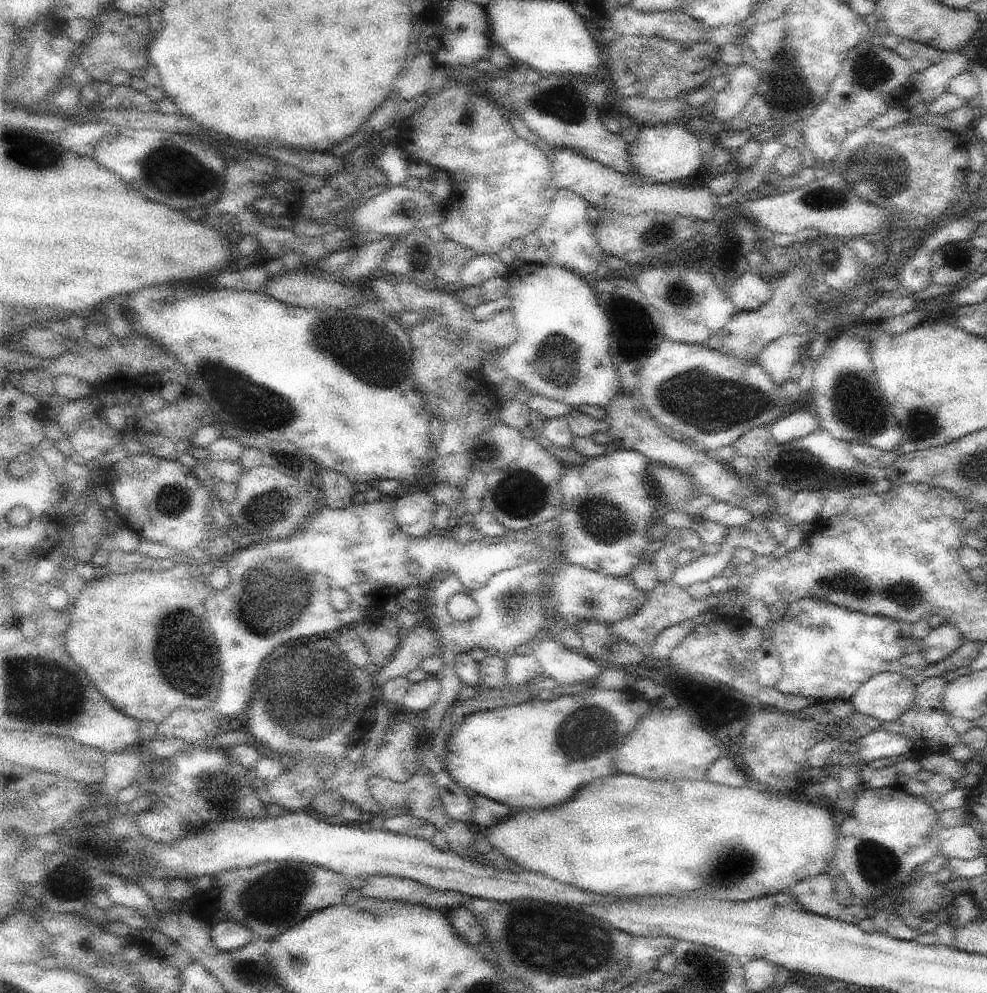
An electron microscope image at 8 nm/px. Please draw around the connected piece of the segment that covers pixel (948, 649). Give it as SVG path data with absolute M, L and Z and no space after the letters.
M944 621L937 628L932 629L921 641L923 651L929 664L942 662L954 654L964 642L961 630L950 621Z

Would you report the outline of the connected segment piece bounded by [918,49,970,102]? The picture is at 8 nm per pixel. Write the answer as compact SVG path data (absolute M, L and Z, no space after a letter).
M963 49L946 54L940 62L930 65L923 73L918 84L918 94L924 94L922 100L934 102L944 92L949 92L950 81L959 74L970 71L969 62Z

